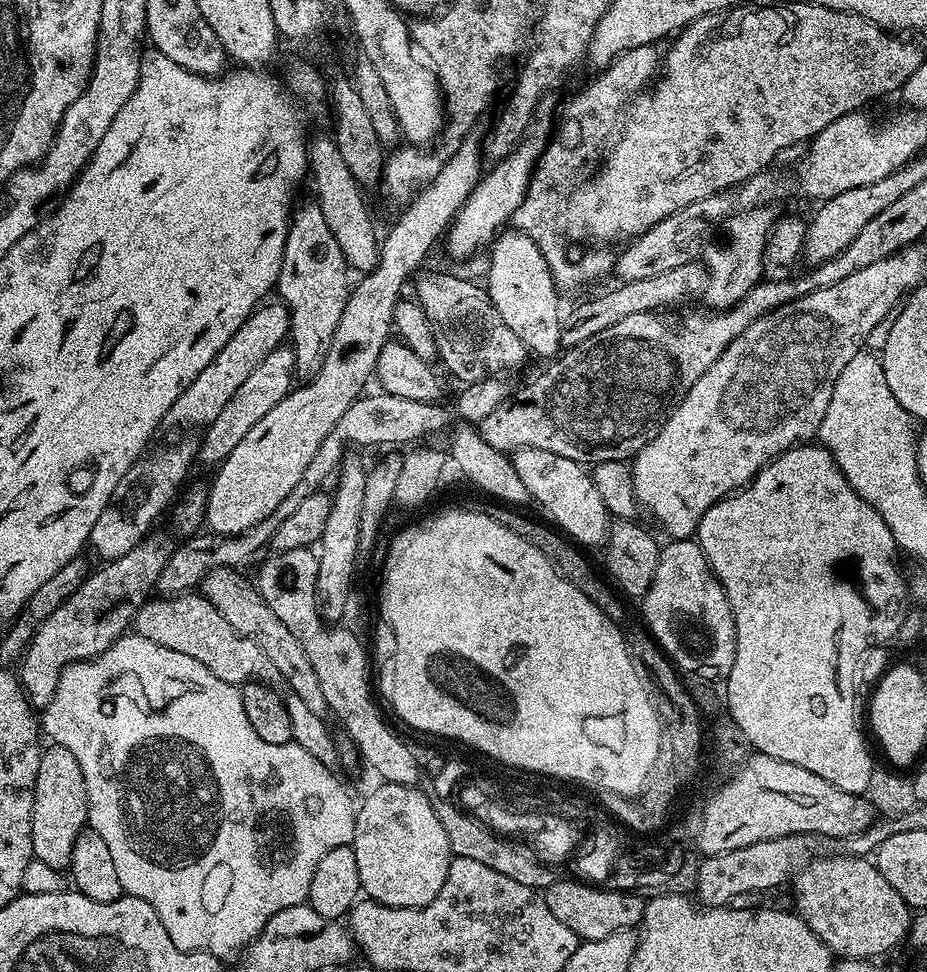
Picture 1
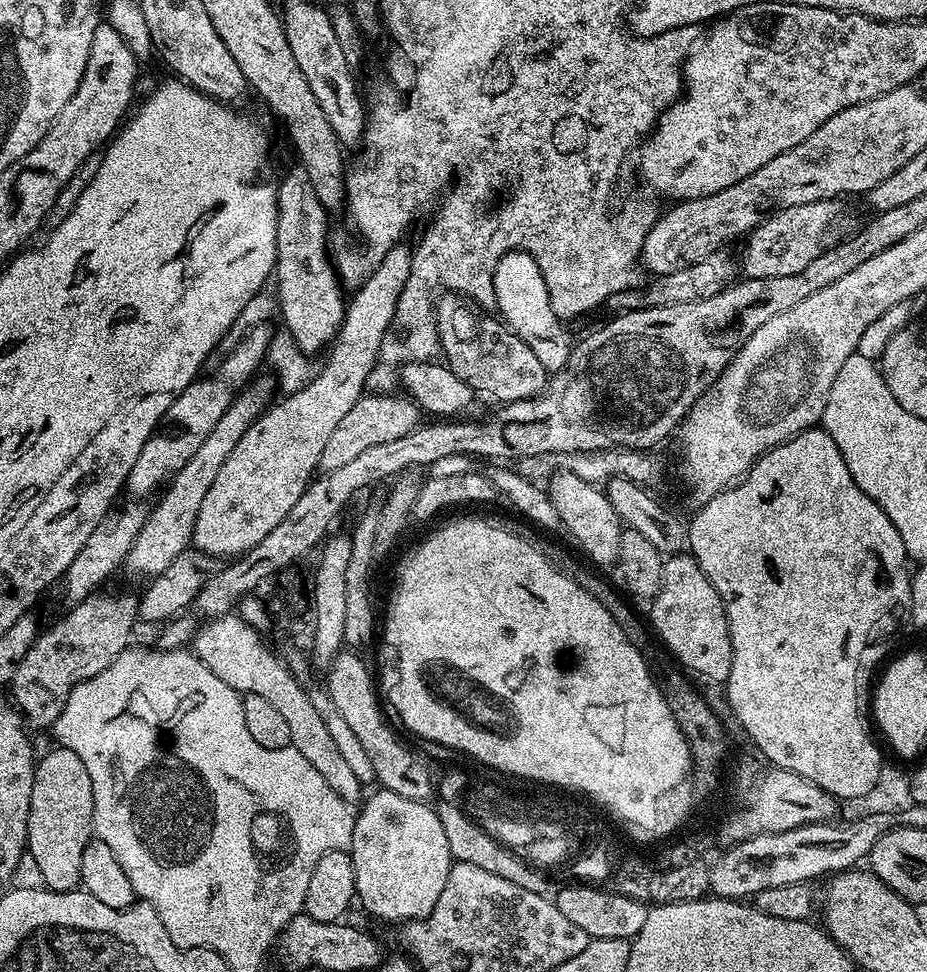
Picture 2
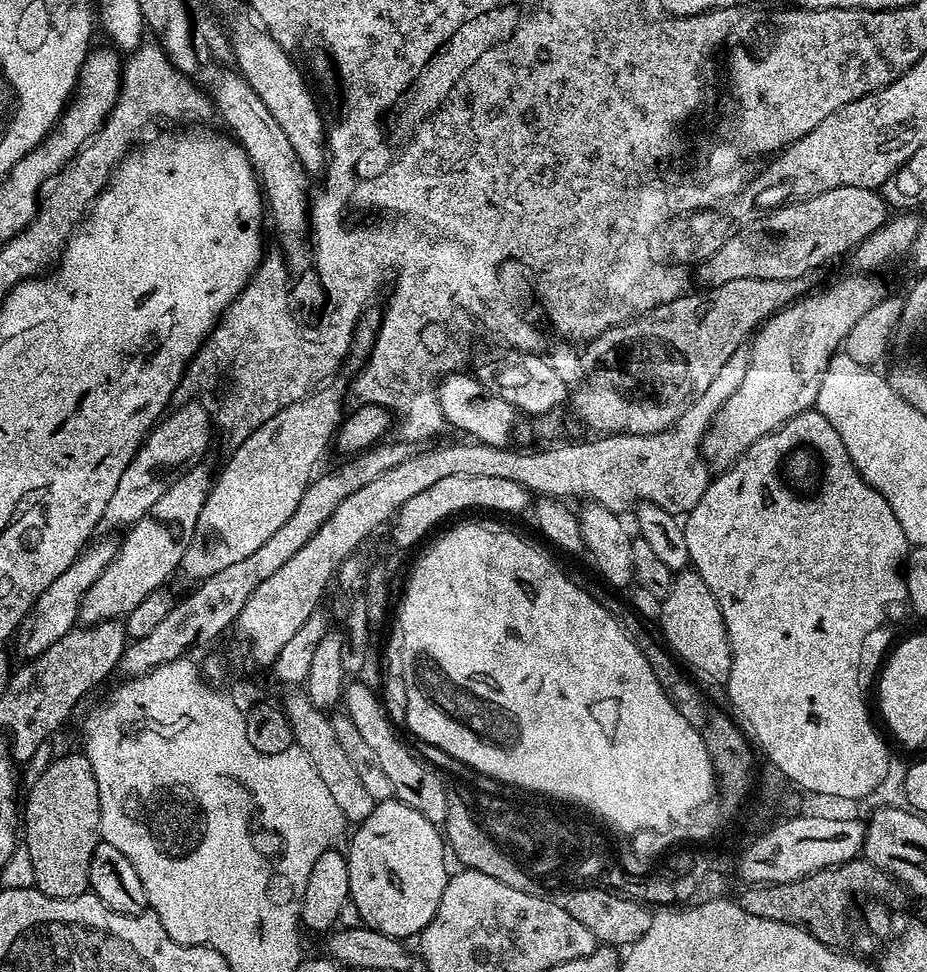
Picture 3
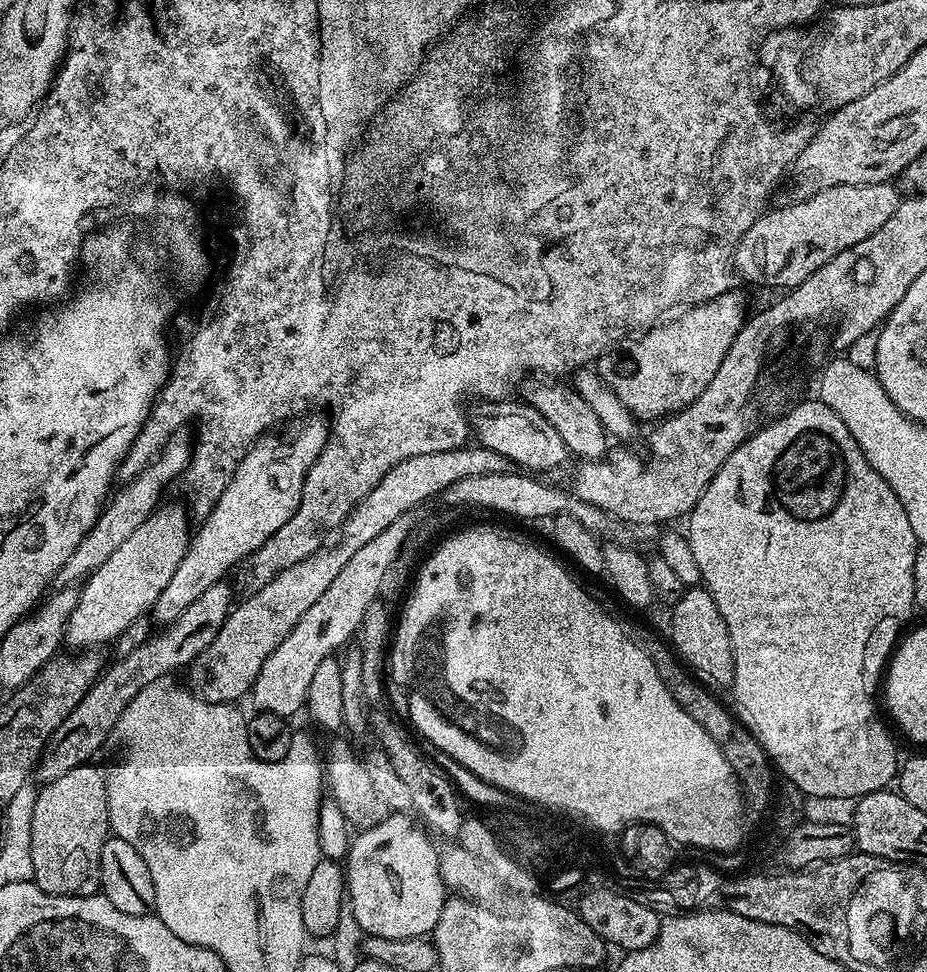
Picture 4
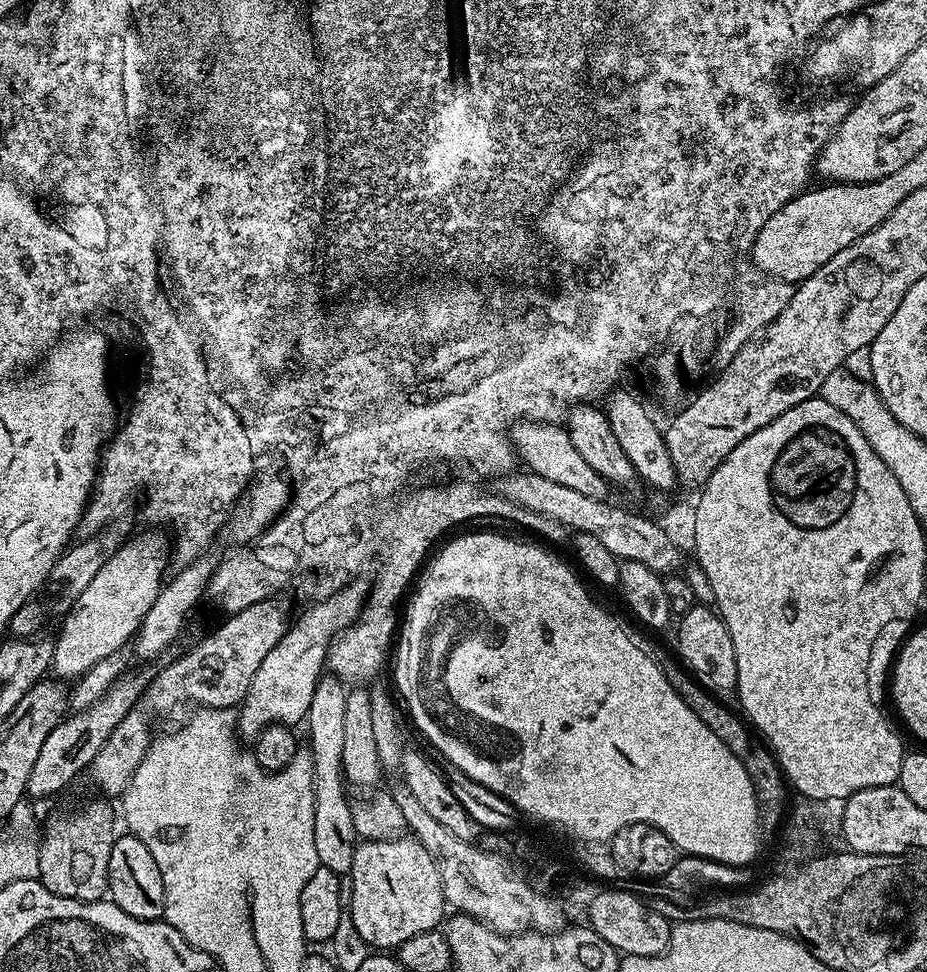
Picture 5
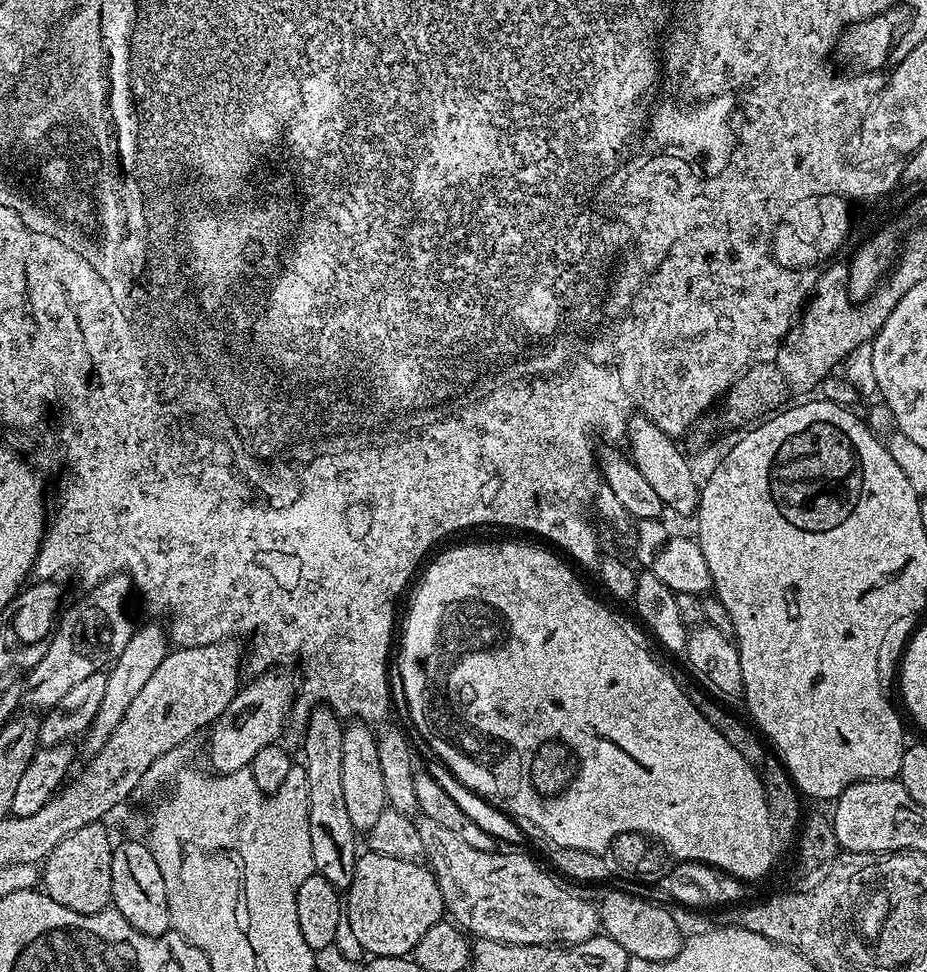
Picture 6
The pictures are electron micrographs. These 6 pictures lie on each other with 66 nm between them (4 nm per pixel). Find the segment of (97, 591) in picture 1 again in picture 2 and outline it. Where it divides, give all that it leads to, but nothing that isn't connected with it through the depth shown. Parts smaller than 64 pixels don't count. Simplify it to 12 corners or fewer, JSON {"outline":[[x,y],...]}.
{"outline":[[87,596],[26,650],[10,696],[51,729],[133,643],[137,597]]}

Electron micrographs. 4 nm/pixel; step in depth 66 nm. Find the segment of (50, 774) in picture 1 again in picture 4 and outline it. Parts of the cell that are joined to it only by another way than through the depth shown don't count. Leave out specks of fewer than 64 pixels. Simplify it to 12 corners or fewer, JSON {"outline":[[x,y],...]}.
{"outline":[[89,762],[30,804],[32,880],[101,891],[108,781]]}

